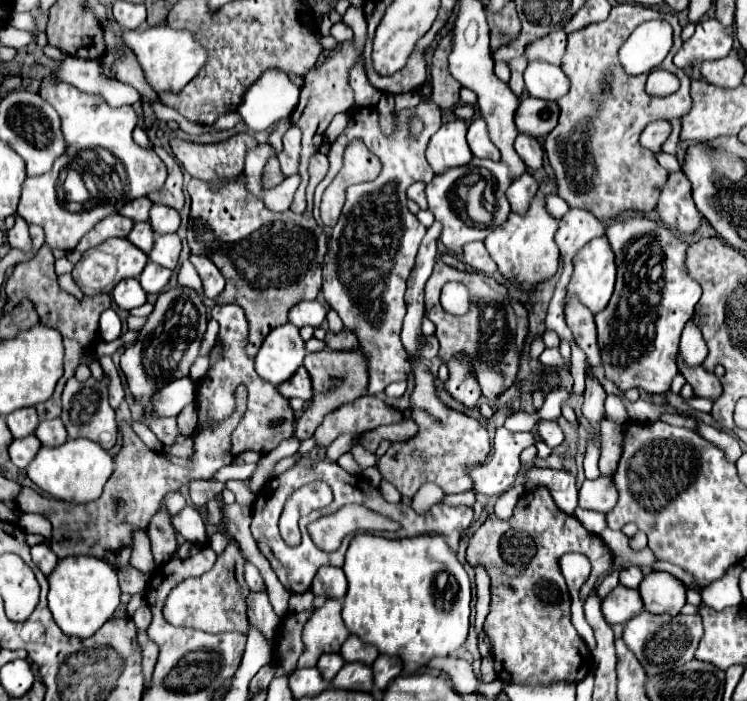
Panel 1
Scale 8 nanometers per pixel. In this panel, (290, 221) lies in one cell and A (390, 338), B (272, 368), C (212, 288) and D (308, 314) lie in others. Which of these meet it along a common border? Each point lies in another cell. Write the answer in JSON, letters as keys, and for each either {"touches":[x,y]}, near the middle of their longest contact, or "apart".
{"A":{"touches":[323,263]},"B":{"touches":[266,336]},"C":{"touches":[218,270]},"D":{"touches":[296,304]}}

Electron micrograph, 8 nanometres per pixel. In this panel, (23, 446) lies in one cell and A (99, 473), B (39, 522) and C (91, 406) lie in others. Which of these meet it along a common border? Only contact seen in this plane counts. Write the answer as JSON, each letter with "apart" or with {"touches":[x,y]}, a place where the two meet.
{"A":{"touches":[33,458]},"B":"apart","C":"apart"}

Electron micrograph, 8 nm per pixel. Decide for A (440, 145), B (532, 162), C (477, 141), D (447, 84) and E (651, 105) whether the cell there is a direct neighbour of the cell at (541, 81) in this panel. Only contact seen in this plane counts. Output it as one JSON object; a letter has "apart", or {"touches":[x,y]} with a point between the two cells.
{"A":"apart","B":"apart","C":"apart","D":"apart","E":{"touches":[568,80]}}

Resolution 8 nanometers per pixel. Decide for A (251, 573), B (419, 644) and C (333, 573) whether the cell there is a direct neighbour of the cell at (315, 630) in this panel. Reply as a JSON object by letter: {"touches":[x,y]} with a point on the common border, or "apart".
{"A":"apart","B":{"touches":[342,618]},"C":{"touches":[334,598]}}

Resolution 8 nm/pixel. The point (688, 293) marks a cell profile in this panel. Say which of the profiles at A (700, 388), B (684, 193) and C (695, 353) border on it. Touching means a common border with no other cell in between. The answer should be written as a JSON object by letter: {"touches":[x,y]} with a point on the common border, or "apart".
{"A":{"touches":[677,364]},"B":{"touches":[670,228]},"C":{"touches":[681,336]}}

